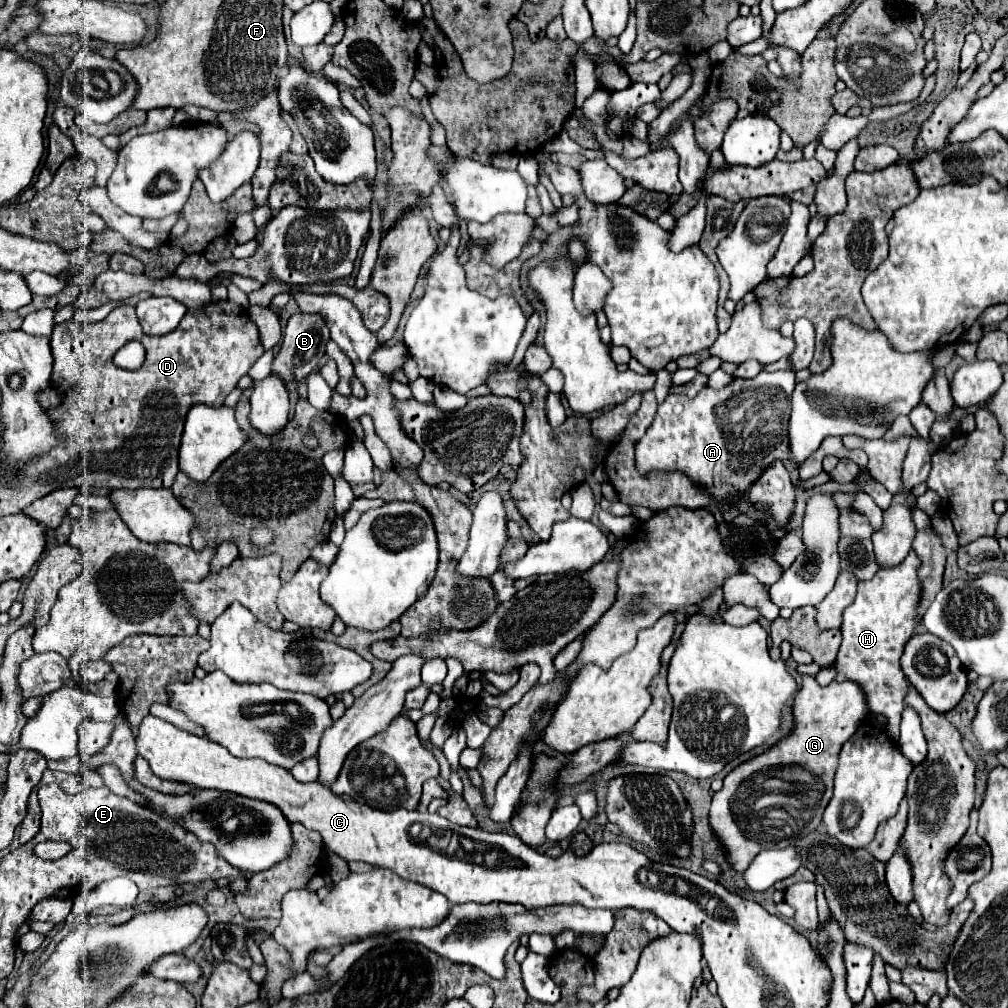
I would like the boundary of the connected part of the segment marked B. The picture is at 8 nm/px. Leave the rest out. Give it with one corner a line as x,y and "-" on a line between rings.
296,313
288,319
280,351
272,363
272,373
280,375
284,381
300,381
302,377
316,371
318,361
326,355
326,343
330,341
330,329
326,319
318,313

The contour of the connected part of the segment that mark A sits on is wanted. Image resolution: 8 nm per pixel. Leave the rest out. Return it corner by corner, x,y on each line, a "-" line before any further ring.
762,371
754,379
734,379
724,389
704,387
694,399
686,395
668,395
664,403
658,405
654,423
648,427
646,435
636,445
636,467
644,475
652,469
682,471
694,479
694,483
706,487
714,497
728,499
730,495
746,493
750,483
758,479
762,467
772,461
788,459
786,449
786,429
790,419
790,393
794,391
796,375
792,371

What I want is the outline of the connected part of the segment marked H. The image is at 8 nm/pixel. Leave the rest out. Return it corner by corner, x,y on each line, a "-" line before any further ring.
914,551
908,553
908,557
894,565
894,567
882,567
870,581
862,581
858,583
858,593
852,605
848,605
842,613
842,645
836,657
836,681
856,681
860,683
860,687
866,693
868,699
868,707
874,713
884,713
888,717
888,731
892,739
898,739
898,721
900,715
904,711
904,695
906,695
906,677
900,669
900,657
904,653
904,645
906,641
914,635
914,625
918,625
918,619
914,617
914,609
918,605
918,557

